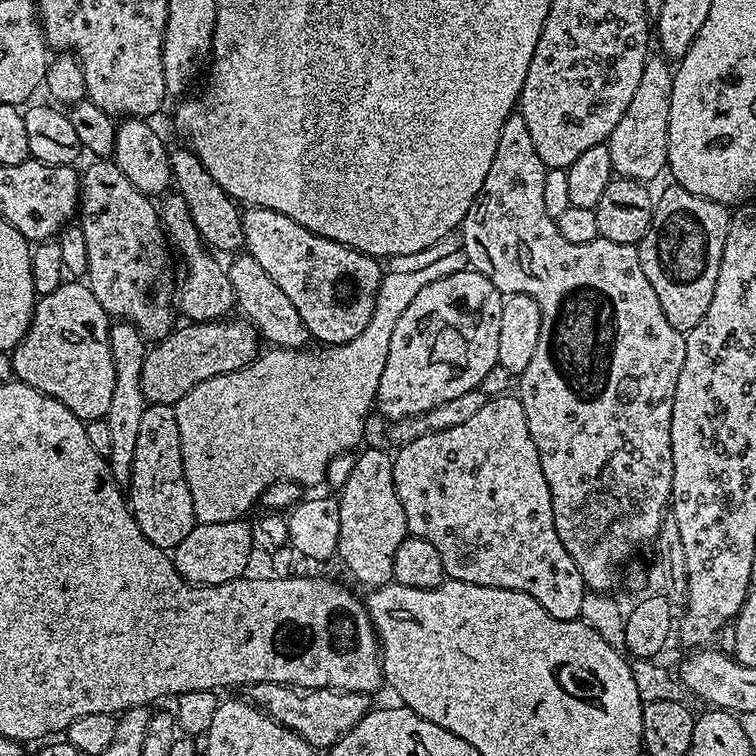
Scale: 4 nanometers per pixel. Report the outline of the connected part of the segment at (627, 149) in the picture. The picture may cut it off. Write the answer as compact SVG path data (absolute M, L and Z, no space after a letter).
M653 55L646 62L642 78L638 81L638 90L634 93L630 106L626 106L622 122L614 126L606 141L612 171L617 177L649 182L660 171L668 168L668 119L673 75L673 65L663 55Z

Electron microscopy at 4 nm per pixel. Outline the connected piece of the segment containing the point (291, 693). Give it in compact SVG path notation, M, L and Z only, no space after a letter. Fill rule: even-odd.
M253 684L247 692L251 703L317 750L327 750L338 743L370 710L369 697L362 692L336 692L333 688L302 686L291 688L288 684Z

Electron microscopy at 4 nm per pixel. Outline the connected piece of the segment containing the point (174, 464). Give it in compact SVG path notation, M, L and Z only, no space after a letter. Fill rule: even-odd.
M148 404L142 414L142 423L138 429L138 442L134 446L134 462L130 482L126 485L126 499L132 516L138 522L138 530L150 538L154 546L165 550L174 550L186 534L197 523L194 514L194 502L190 494L190 486L186 486L186 474L182 466L182 446L178 434L176 410L171 404Z

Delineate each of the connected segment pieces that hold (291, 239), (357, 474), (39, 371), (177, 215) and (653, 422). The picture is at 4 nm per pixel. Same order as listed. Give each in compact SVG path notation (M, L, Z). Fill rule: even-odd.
M248 206L243 209L242 215L246 252L257 260L259 266L278 284L279 289L294 302L294 307L313 341L324 346L345 344L350 342L350 338L358 338L358 334L366 330L366 322L370 322L374 314L376 299L380 293L382 264L377 257L347 248L345 244L339 244L325 236L316 236L306 230L306 226L286 218L286 214L278 214L269 208Z
M382 448L363 449L364 453L359 453L354 462L354 468L350 472L350 478L346 479L346 484L339 493L338 499L340 502L340 529L338 530L338 546L336 551L338 553L338 560L348 567L348 572L360 584L365 584L365 589L371 590L380 588L383 584L389 583L392 580L392 571L394 570L394 554L398 554L398 546L402 546L405 536L409 535L408 523L406 522L406 514L402 510L402 502L398 502L398 490L394 490L394 466L392 465L393 457L387 456L389 453Z
M87 283L60 284L58 290L50 290L50 294L37 299L36 309L32 311L32 325L20 345L10 353L13 377L62 402L62 406L66 406L66 410L70 410L70 414L79 420L103 420L110 406L110 397L114 394L114 358L110 354L109 327L108 312L98 306L98 298L94 298Z
M178 194L163 197L164 205L159 205L160 222L166 233L166 240L173 249L184 255L184 264L188 267L188 277L180 288L180 308L192 322L201 320L222 320L229 315L236 304L235 292L231 288L225 265L215 260L217 257L206 247L204 239L194 226L194 218L190 218L190 210L186 202Z
M518 114L506 118L506 126L502 126L502 134L498 134L498 150L494 150L494 162L490 162L490 174L486 174L486 182L482 182L482 190L466 214L462 231L464 233L463 251L469 265L480 272L502 294L526 294L538 302L538 310L542 310L542 334L538 334L538 346L534 349L534 358L530 358L530 366L519 373L520 389L518 395L522 402L522 410L526 410L526 426L530 426L530 438L534 438L534 446L538 450L538 458L542 462L542 474L546 474L546 486L550 486L550 498L554 510L554 530L558 530L558 542L566 546L566 554L574 558L578 570L584 579L585 589L593 592L607 593L616 580L616 571L644 543L655 541L662 524L663 516L669 511L672 499L672 479L674 478L674 462L670 446L670 414L674 410L674 390L678 386L678 374L682 374L682 362L686 362L685 333L674 330L670 322L666 322L666 314L662 314L662 302L658 302L658 294L654 294L654 286L650 286L646 273L642 271L640 249L635 244L610 242L596 239L594 242L575 244L566 242L558 230L556 221L546 214L544 198L542 198L542 182L546 169L542 158L538 158L538 150L534 150L534 141L530 138L530 129Z

